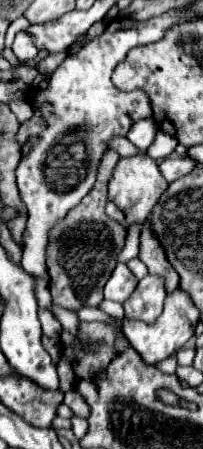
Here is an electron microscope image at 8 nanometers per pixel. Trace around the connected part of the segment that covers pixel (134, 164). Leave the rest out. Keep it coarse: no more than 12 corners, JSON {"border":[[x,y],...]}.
{"border":[[146,154],[120,158],[106,212],[144,222],[168,188]]}

